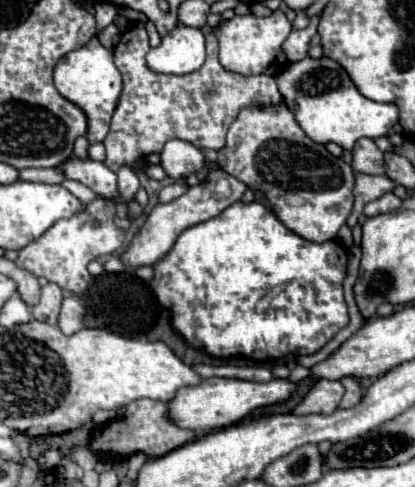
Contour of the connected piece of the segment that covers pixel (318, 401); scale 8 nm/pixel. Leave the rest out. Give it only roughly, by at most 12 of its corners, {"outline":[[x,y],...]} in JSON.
{"outline":[[321,379],[293,409],[329,415],[343,397],[339,381]]}

